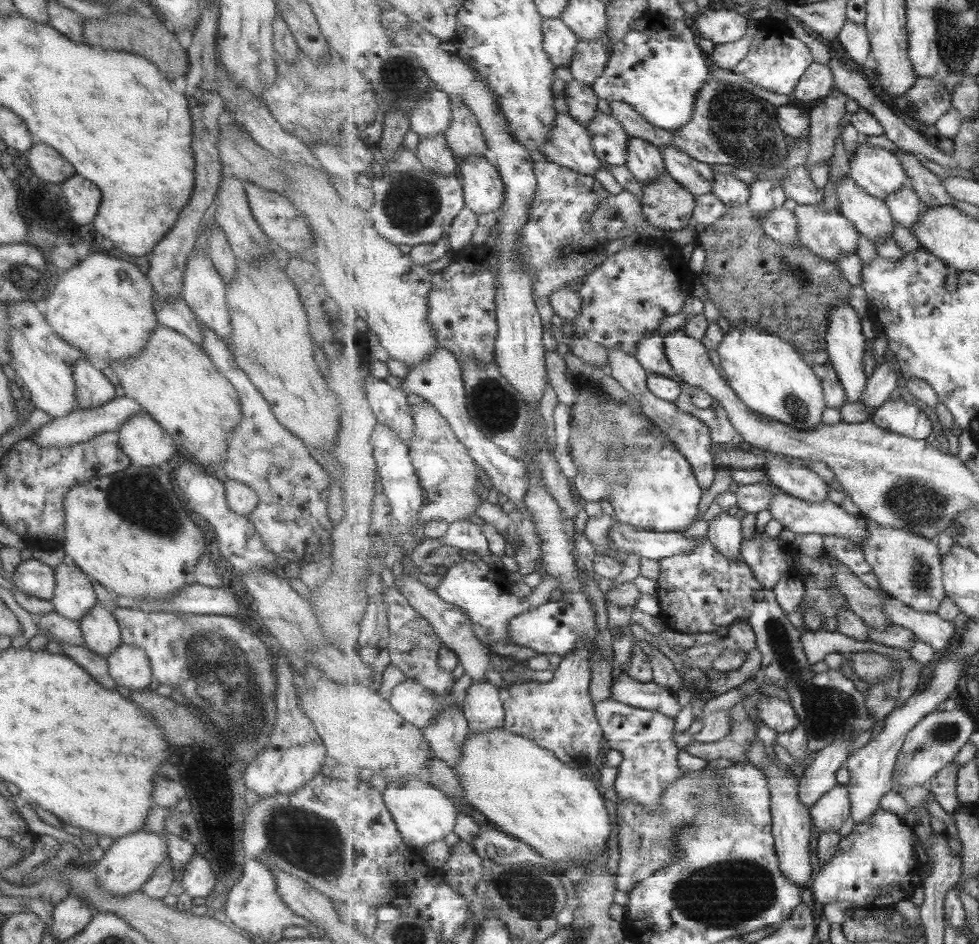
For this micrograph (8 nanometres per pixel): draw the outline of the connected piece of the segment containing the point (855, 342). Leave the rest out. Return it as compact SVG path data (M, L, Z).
M842 302L834 306L830 314L830 327L827 335L827 349L830 361L834 364L835 370L839 375L841 384L847 391L849 403L857 403L861 401L861 397L867 390L868 375L865 374L865 357L869 348L869 342L863 334L863 326L859 313L850 305L849 302Z

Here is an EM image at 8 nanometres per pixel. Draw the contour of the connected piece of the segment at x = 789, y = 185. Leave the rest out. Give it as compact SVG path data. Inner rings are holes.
M806 165L786 170L782 185L789 200L795 201L798 205L816 206L821 204L824 197L824 189L815 186Z

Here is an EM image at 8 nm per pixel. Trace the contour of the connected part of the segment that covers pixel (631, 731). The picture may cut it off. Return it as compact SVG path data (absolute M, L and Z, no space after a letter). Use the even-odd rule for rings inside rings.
M613 695L595 705L597 718L600 719L609 746L623 756L613 784L618 798L662 813L662 794L668 786L678 781L681 775L696 773L679 769L679 748L673 742L675 720L659 711L635 708L619 702Z

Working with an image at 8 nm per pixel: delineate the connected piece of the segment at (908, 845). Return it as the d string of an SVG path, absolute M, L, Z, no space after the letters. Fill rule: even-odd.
M879 809L867 821L855 825L853 831L842 839L838 853L831 862L816 865L810 888L822 904L853 903L866 910L894 908L909 900L916 888L923 887L921 868L924 862L915 856L913 832L904 819L893 812Z

